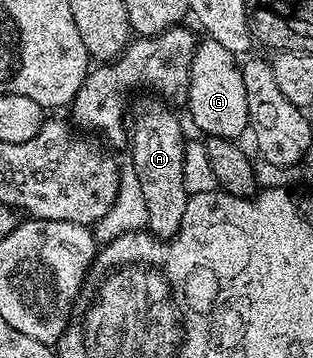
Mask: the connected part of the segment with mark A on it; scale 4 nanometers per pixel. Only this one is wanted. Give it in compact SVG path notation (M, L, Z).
M156 98L137 107L137 120L131 123L131 147L133 164L131 170L137 175L141 199L147 207L148 234L172 237L177 234L187 209L190 194L185 189L185 144L187 135L181 132L181 123L173 111L168 111Z

